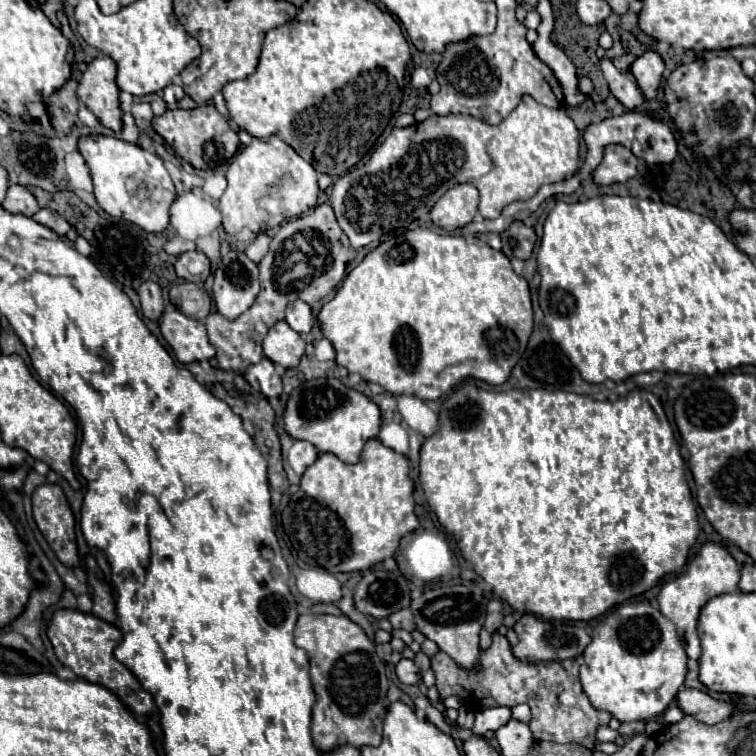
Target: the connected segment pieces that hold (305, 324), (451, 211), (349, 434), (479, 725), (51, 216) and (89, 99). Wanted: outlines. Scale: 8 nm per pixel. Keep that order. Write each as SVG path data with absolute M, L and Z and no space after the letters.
M292 303L288 305L288 311L286 311L286 323L300 335L306 335L310 333L310 327L312 327L312 311L306 303Z
M456 185L448 189L432 207L430 217L434 225L452 233L468 225L478 211L478 191L474 185Z
M334 377L306 381L296 387L284 411L284 429L288 431L288 435L292 435L294 439L310 441L316 449L324 453L334 453L344 463L356 463L360 459L364 443L378 437L380 425L380 407L364 393L342 385Z
M492 707L492 709L480 709L476 711L476 721L472 731L478 735L484 735L486 731L494 731L502 727L512 717L508 707Z
M40 209L32 219L38 221L40 225L46 225L48 229L52 229L58 235L66 235L70 231L70 225L52 209Z
M98 57L88 65L78 85L78 99L98 117L104 127L112 129L114 133L122 131L116 63L110 57Z

